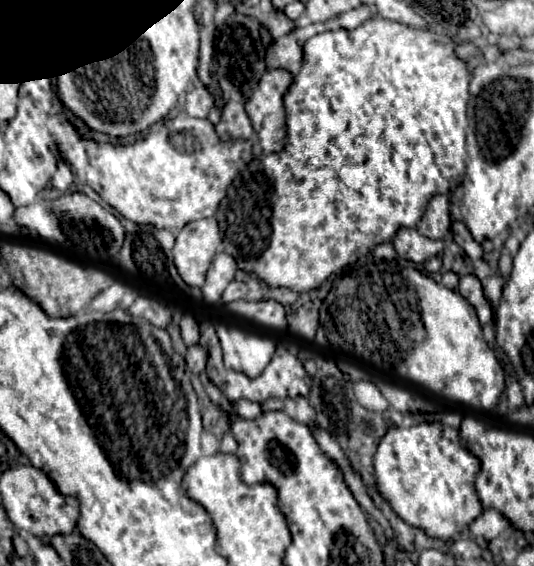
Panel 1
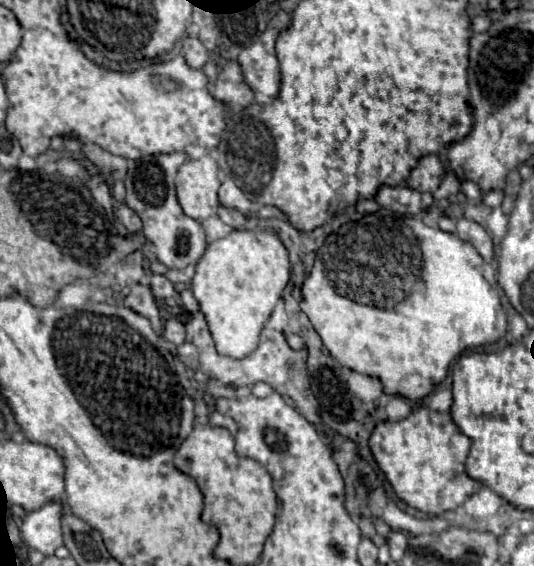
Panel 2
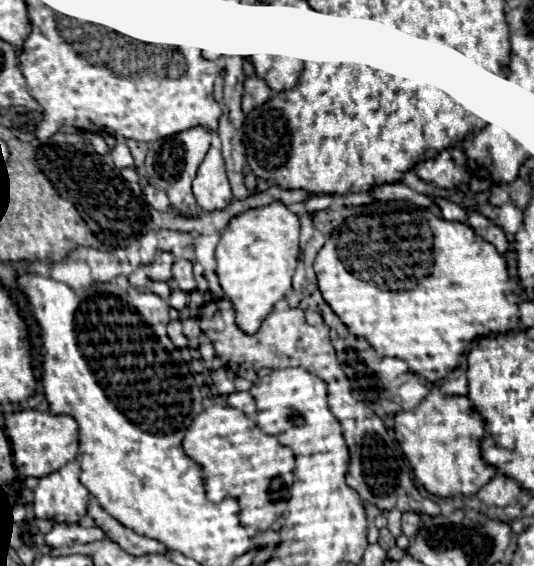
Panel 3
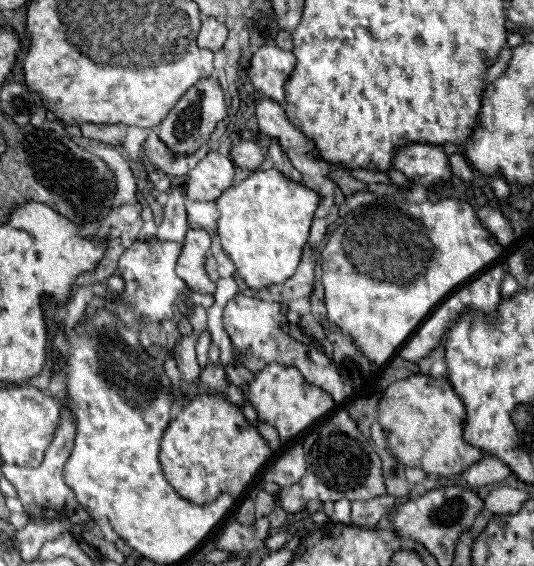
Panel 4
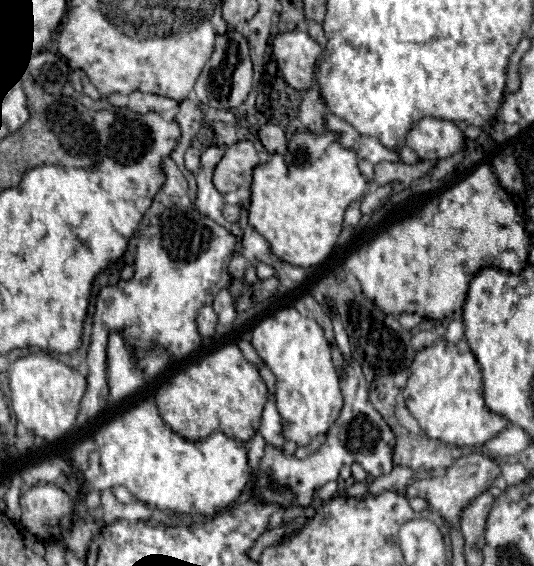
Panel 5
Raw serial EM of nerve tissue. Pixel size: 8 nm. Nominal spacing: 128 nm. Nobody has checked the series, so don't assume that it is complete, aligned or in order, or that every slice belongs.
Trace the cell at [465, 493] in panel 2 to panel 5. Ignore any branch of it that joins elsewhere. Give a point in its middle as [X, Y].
[443, 386]

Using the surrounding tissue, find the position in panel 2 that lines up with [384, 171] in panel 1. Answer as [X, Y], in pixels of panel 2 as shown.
[379, 132]

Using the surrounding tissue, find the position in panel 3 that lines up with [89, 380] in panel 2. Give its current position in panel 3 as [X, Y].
[102, 361]

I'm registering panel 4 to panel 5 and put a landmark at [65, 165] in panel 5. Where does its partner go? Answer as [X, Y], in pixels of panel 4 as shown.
[41, 195]

